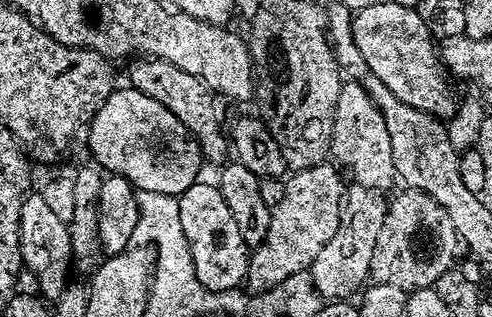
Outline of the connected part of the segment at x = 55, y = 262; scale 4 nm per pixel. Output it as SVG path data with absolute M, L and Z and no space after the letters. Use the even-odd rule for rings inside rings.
M45 194L27 195L20 209L20 253L25 270L31 271L35 281L38 282L37 290L41 298L46 301L59 299L71 278L69 277L70 263L72 264L70 228L67 223L60 221L60 217L56 217L56 213L52 213Z

